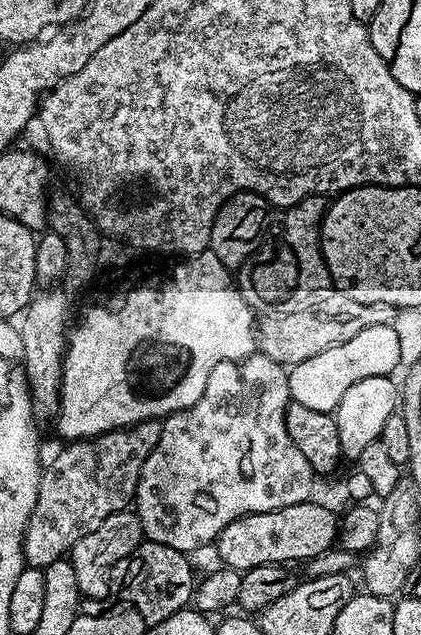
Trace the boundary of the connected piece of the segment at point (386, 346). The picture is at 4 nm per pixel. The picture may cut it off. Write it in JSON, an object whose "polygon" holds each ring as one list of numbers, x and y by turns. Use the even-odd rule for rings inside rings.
{"polygon":[[394,324,368,326,368,330,360,330,356,338,348,338,348,342,340,342,340,346,316,354,316,358,308,358,308,362,293,365,288,372,291,401,312,410,333,413,348,386,369,376,390,376,402,360,402,340,396,329]]}

